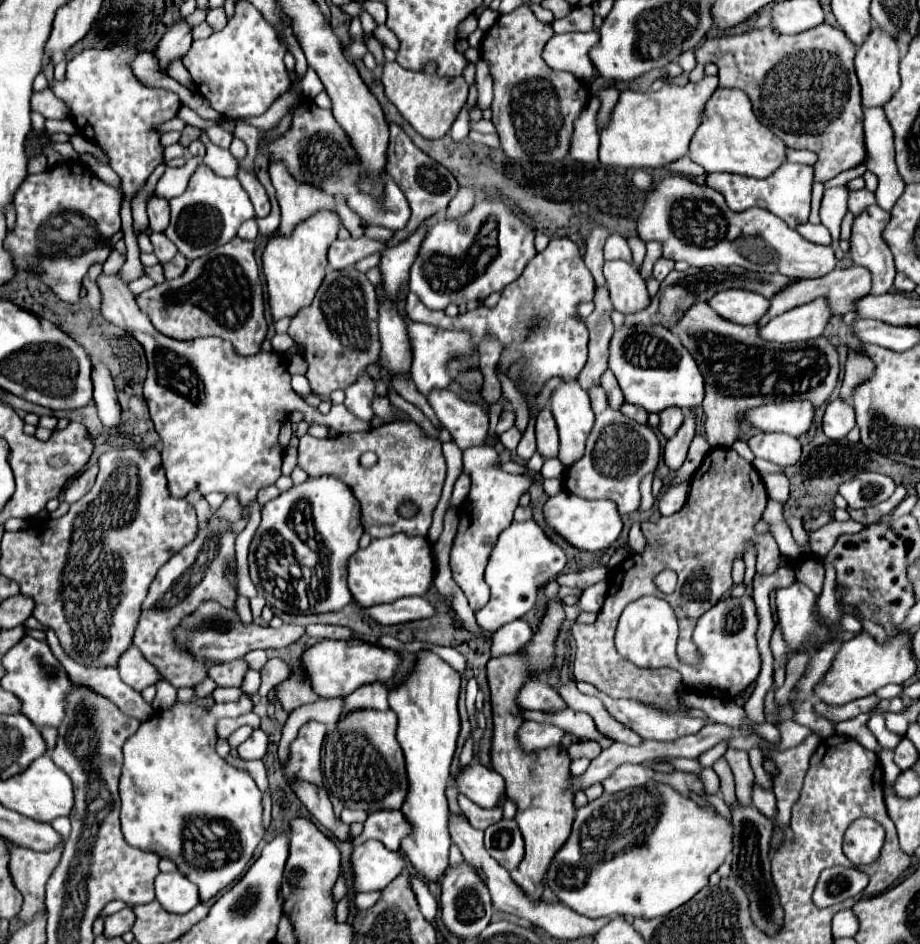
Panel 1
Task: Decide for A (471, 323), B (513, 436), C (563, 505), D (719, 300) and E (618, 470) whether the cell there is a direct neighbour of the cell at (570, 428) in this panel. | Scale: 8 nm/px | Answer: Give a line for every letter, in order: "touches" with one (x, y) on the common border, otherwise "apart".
A: touches (568, 382)
B: apart
C: apart
D: apart
E: touches (590, 430)

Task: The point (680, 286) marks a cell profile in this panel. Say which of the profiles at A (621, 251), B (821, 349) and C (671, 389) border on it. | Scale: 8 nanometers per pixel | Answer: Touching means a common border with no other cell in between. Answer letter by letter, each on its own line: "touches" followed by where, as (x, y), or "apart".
A: apart
B: touches (688, 308)
C: touches (647, 323)

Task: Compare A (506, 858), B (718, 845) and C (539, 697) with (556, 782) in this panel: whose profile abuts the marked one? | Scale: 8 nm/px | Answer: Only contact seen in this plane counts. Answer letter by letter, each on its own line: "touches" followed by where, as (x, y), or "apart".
A: touches (523, 842)
B: touches (560, 848)
C: touches (521, 687)

